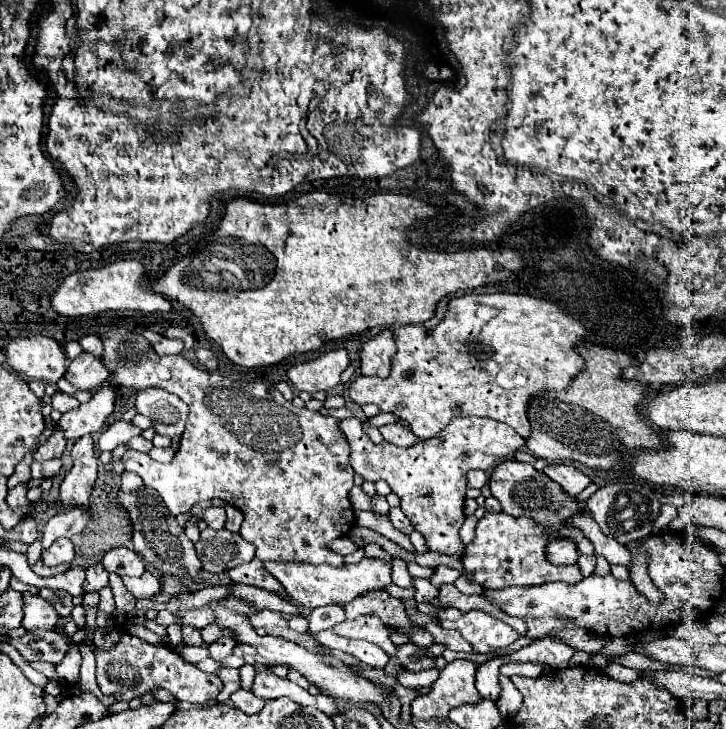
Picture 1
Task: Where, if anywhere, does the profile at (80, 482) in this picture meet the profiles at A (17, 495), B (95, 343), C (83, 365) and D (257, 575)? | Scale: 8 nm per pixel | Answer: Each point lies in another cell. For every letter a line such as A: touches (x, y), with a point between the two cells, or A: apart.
A: apart
B: apart
C: apart
D: apart

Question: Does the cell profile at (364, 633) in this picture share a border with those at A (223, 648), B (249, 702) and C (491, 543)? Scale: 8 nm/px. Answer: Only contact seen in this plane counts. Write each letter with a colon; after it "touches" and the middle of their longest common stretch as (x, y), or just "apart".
A: apart
B: apart
C: apart

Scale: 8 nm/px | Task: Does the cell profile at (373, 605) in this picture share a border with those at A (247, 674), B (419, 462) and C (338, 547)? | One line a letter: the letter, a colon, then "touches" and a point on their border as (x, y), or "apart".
A: apart
B: apart
C: apart

